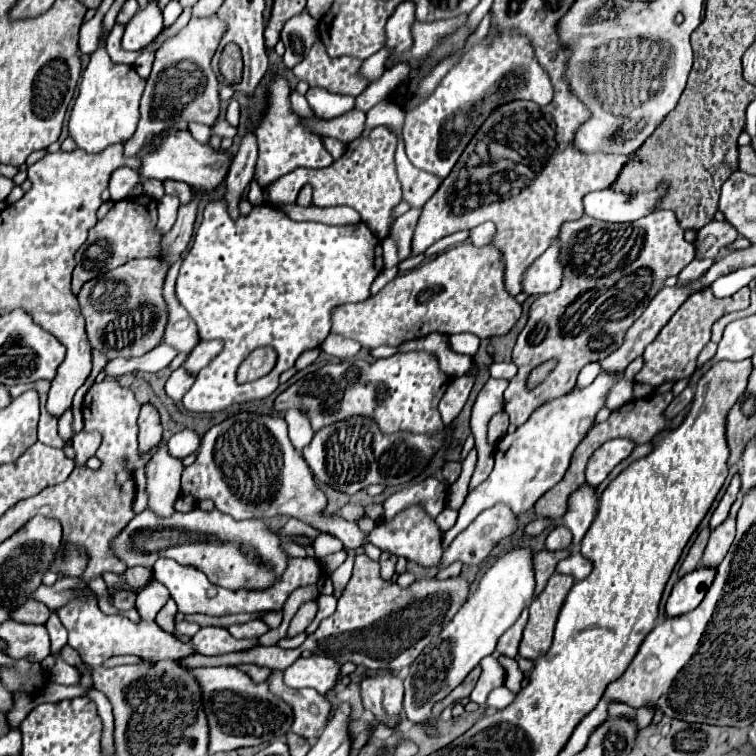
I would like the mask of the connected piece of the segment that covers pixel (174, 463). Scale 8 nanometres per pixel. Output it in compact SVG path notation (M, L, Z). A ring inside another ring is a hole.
M161 446L157 454L147 462L145 474L147 474L147 510L155 512L161 518L173 516L175 502L181 496L179 480L183 472L183 462L179 458L169 456L167 448Z

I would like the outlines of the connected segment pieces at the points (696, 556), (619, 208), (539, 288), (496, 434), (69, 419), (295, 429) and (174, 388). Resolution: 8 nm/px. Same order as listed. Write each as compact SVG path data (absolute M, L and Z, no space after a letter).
M703 528L697 534L697 538L695 538L695 542L693 542L687 558L683 560L683 564L679 568L679 576L685 576L685 574L693 572L695 568L699 568L699 562L701 562L701 556L703 556L703 550L705 550L705 544L707 544L707 538L709 538L709 528Z
M659 186L649 194L637 194L637 196L625 196L613 190L601 190L601 192L589 192L583 198L583 206L585 206L585 214L595 220L635 222L641 216L653 212L653 208L657 206L663 194L665 194L665 186Z
M553 242L523 274L523 292L527 294L547 294L559 288L561 284L561 264L559 264L559 246Z
M497 412L491 422L489 422L489 432L487 432L487 442L489 444L497 444L499 438L505 436L509 426L509 416L505 416L505 412Z
M70 408L65 412L65 414L63 414L63 416L61 416L61 418L58 421L59 435L66 442L71 440L71 438L73 437L72 422L73 422L73 414Z
M289 410L289 412L285 412L285 422L289 424L289 440L291 440L293 448L297 452L301 452L313 440L313 430L309 426L309 420L305 420L305 416L301 416L301 412Z
M183 368L175 370L175 372L169 376L167 384L165 384L165 392L167 392L167 396L169 396L175 404L179 404L181 398L183 398L183 394L191 388L193 380L195 380L195 376L187 374Z

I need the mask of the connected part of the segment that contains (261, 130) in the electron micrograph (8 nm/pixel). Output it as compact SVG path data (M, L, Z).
M275 76L269 84L269 106L265 110L263 120L255 128L257 144L259 144L259 158L255 168L255 178L265 188L265 184L271 184L273 180L281 178L283 174L295 170L297 166L305 168L325 168L333 162L331 154L323 148L321 136L305 128L299 120L299 116L291 110L289 102L289 86L287 80L281 76Z

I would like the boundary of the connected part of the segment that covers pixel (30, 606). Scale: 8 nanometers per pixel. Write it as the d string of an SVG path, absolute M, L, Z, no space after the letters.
M27 600L25 606L13 612L13 620L25 624L45 624L47 618L49 618L49 608L37 600Z

